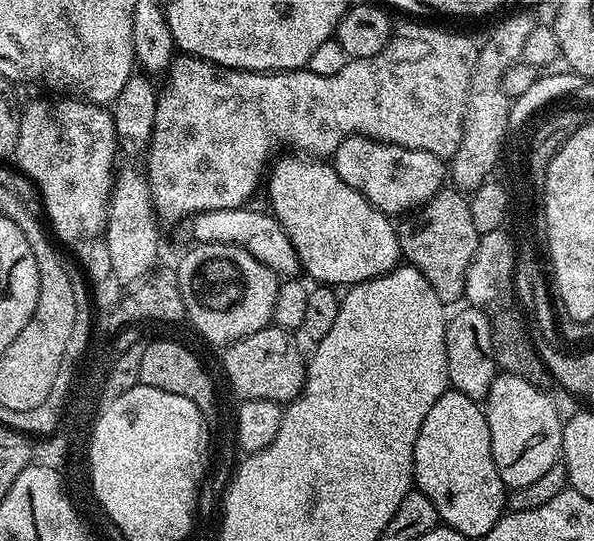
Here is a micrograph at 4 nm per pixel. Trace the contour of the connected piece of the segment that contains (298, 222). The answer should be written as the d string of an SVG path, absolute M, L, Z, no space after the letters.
M302 153L289 154L283 159L275 158L269 164L264 191L266 187L266 195L270 198L268 211L287 234L301 270L306 270L318 285L353 285L387 275L399 266L398 233L391 216L373 207L363 195L352 189L352 185L340 181L336 169L329 162L318 157L307 157Z

